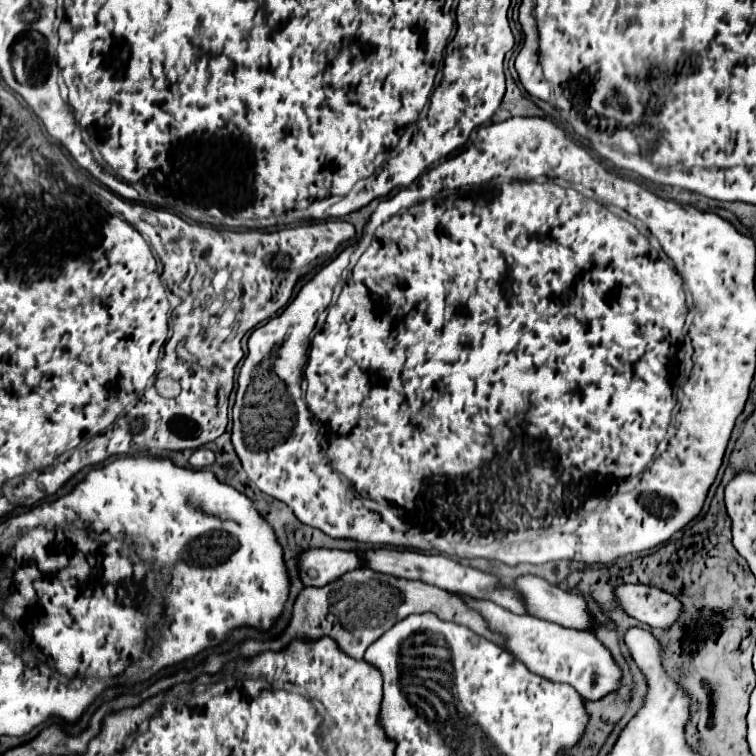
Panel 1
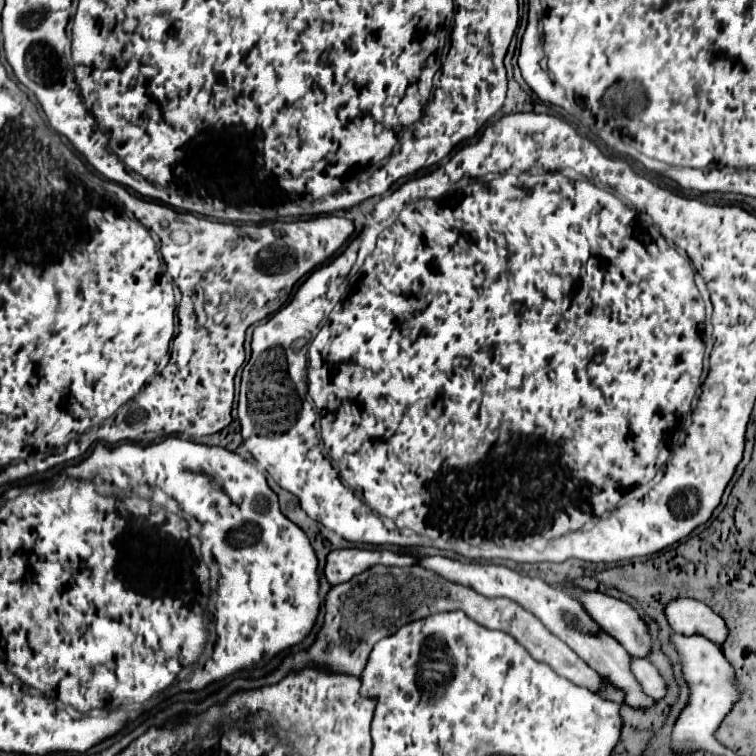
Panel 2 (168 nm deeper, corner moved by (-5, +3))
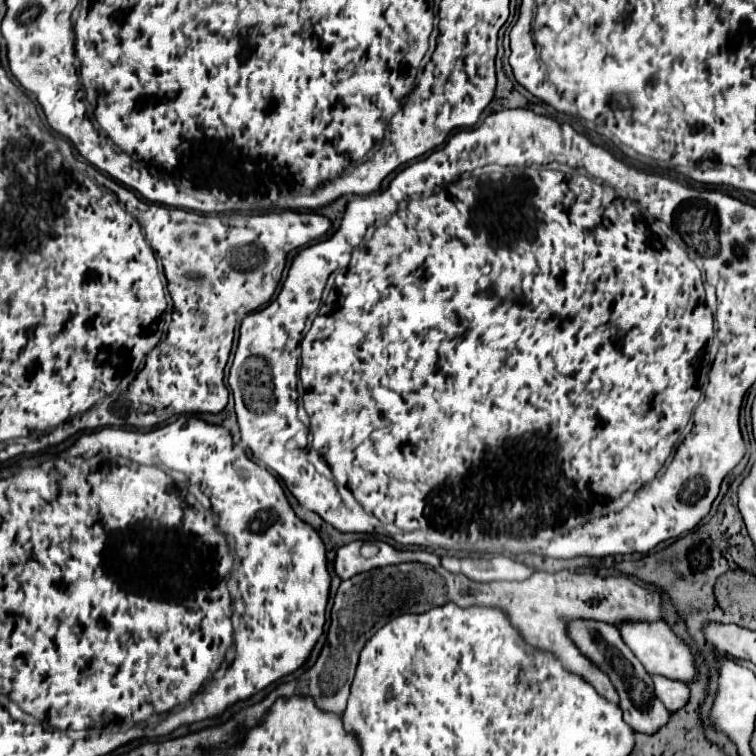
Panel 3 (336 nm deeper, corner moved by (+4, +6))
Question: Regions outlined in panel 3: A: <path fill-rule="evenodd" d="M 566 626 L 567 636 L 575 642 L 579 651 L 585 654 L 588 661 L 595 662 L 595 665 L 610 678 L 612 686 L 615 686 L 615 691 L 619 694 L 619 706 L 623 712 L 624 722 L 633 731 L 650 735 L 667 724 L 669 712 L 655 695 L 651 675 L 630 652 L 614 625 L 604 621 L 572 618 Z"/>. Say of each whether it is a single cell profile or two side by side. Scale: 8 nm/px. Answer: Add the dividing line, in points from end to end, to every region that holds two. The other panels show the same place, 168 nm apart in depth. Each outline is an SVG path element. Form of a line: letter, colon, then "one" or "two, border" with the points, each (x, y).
A: one

